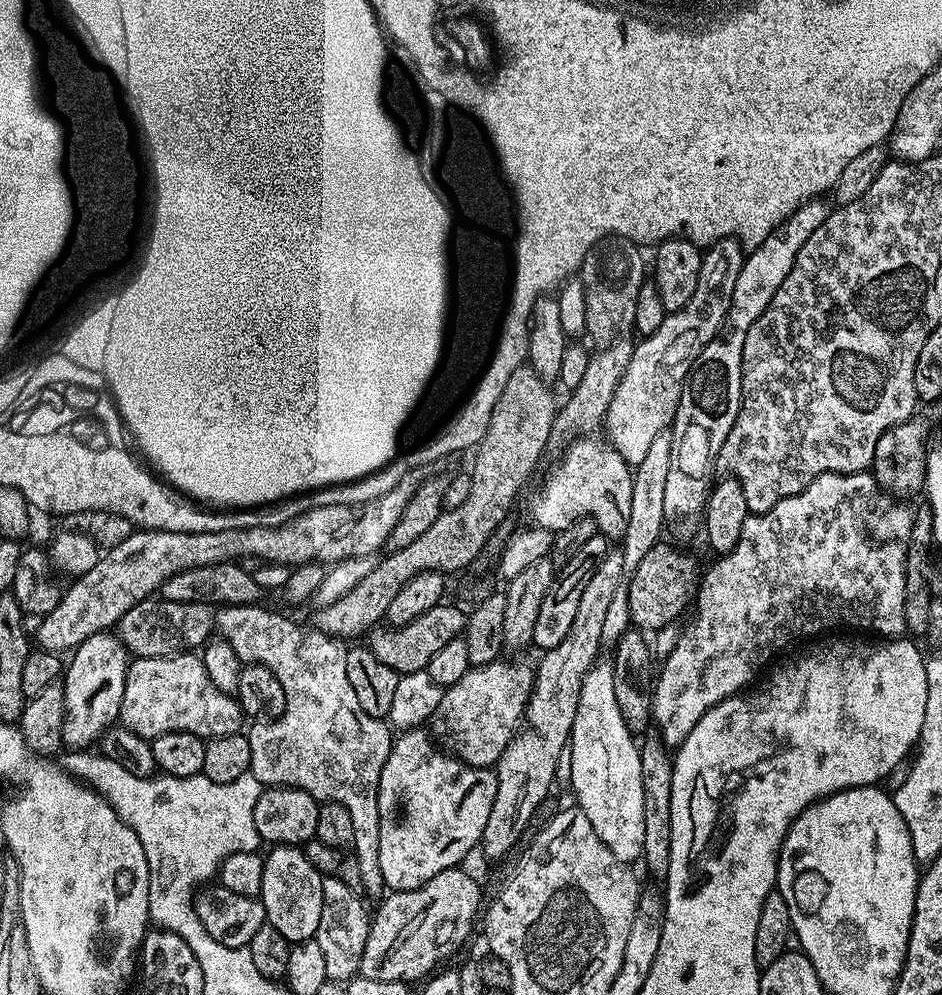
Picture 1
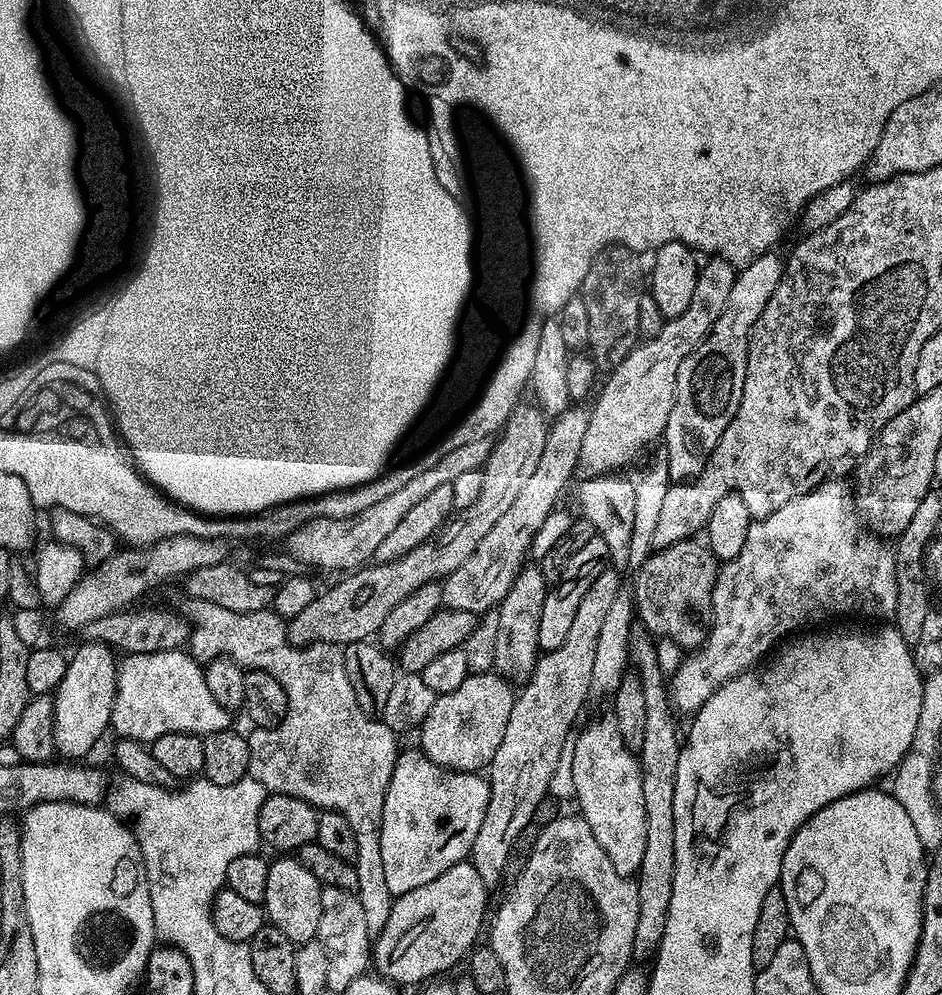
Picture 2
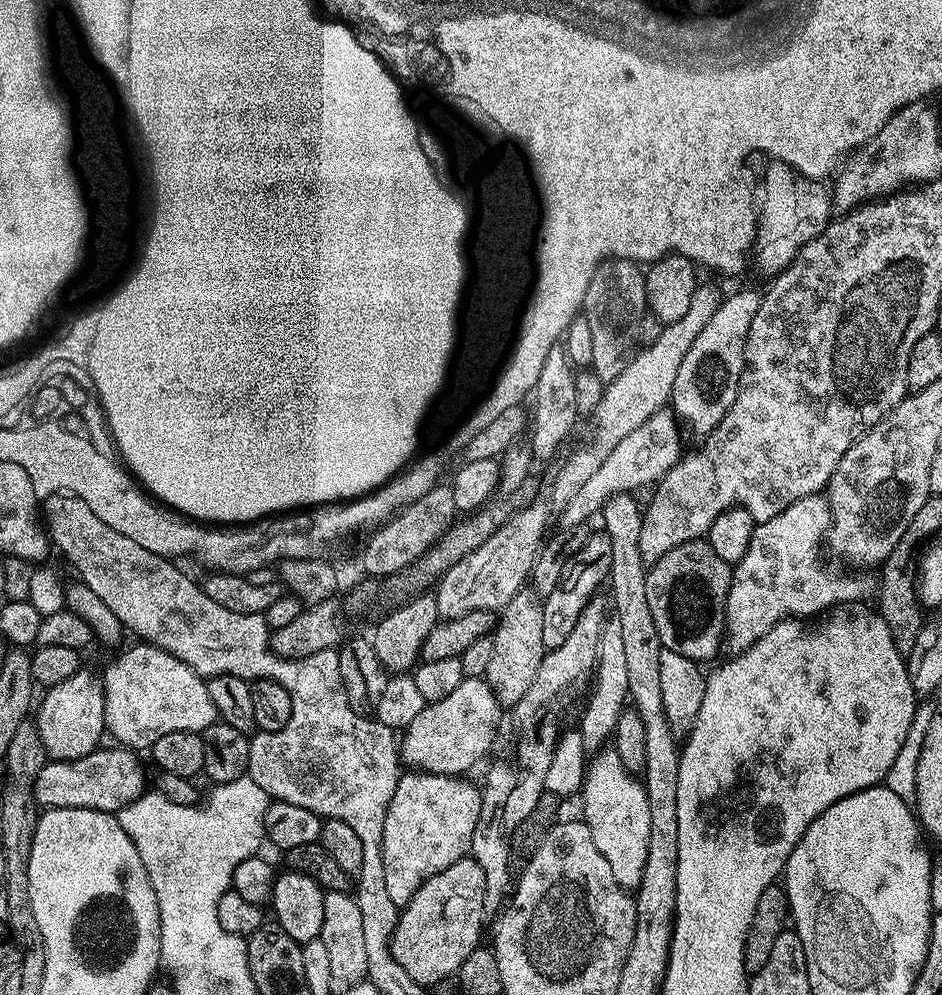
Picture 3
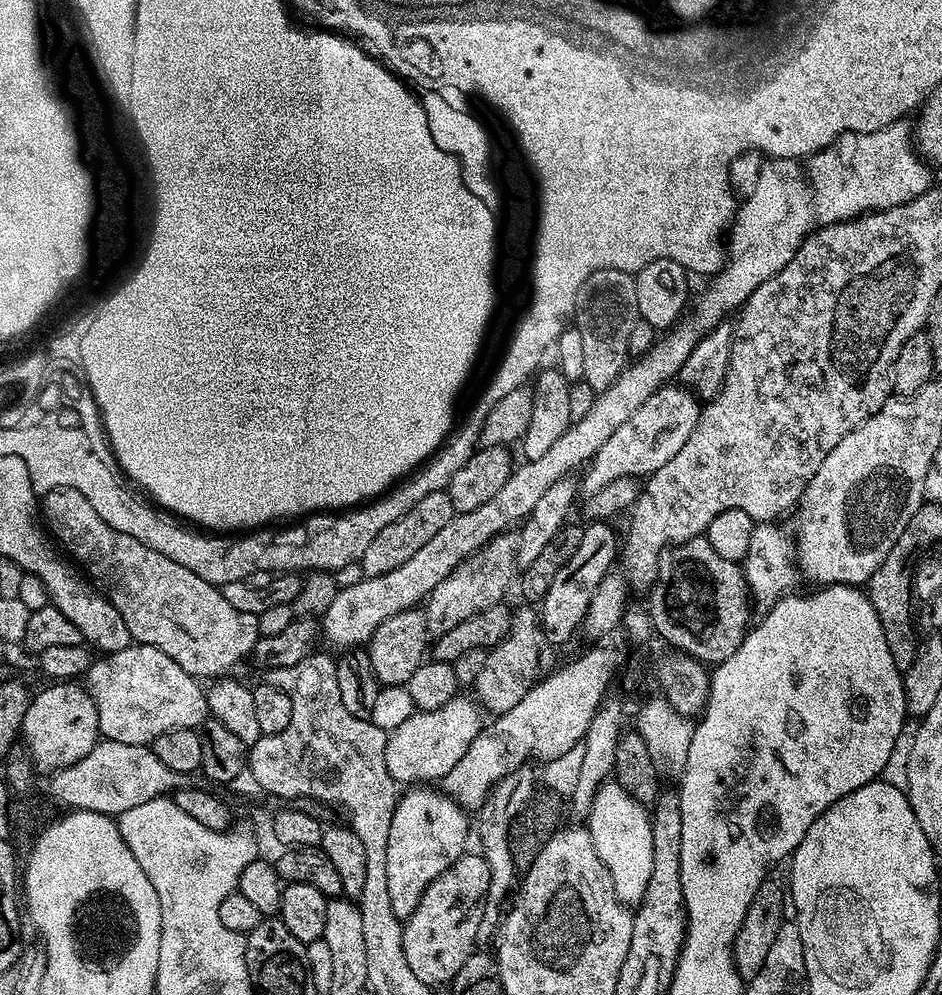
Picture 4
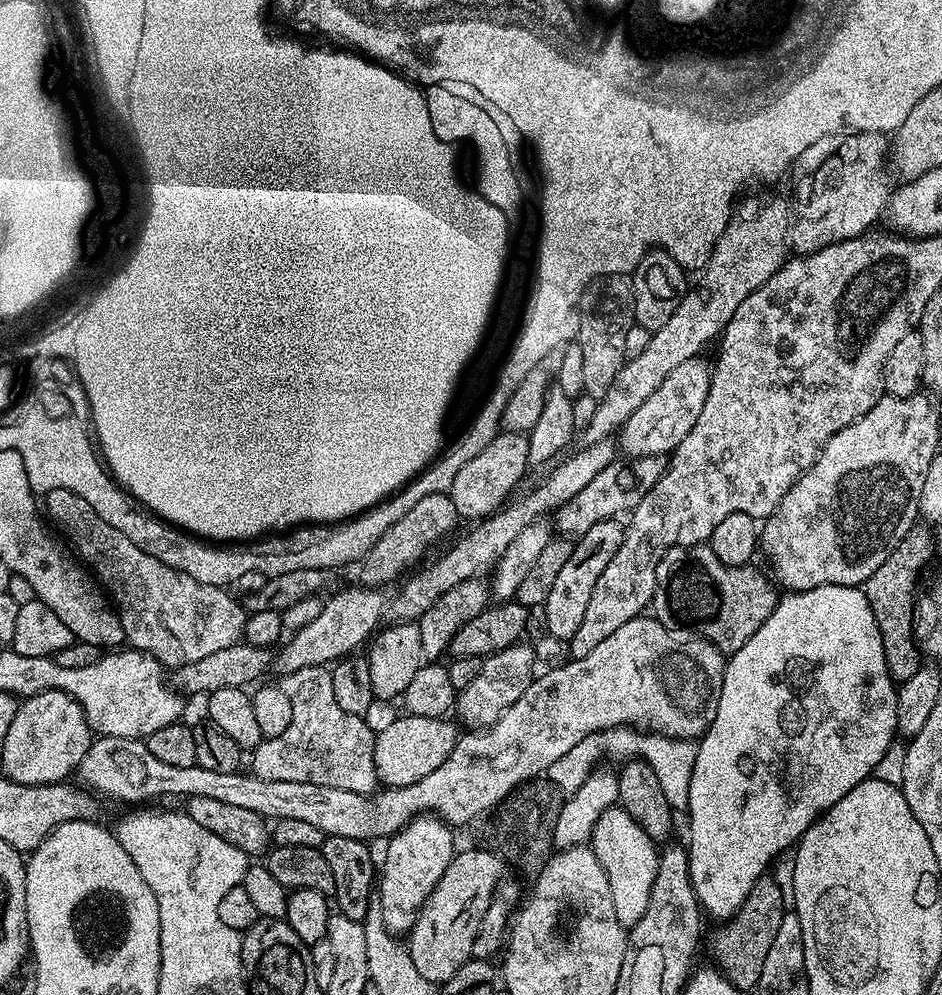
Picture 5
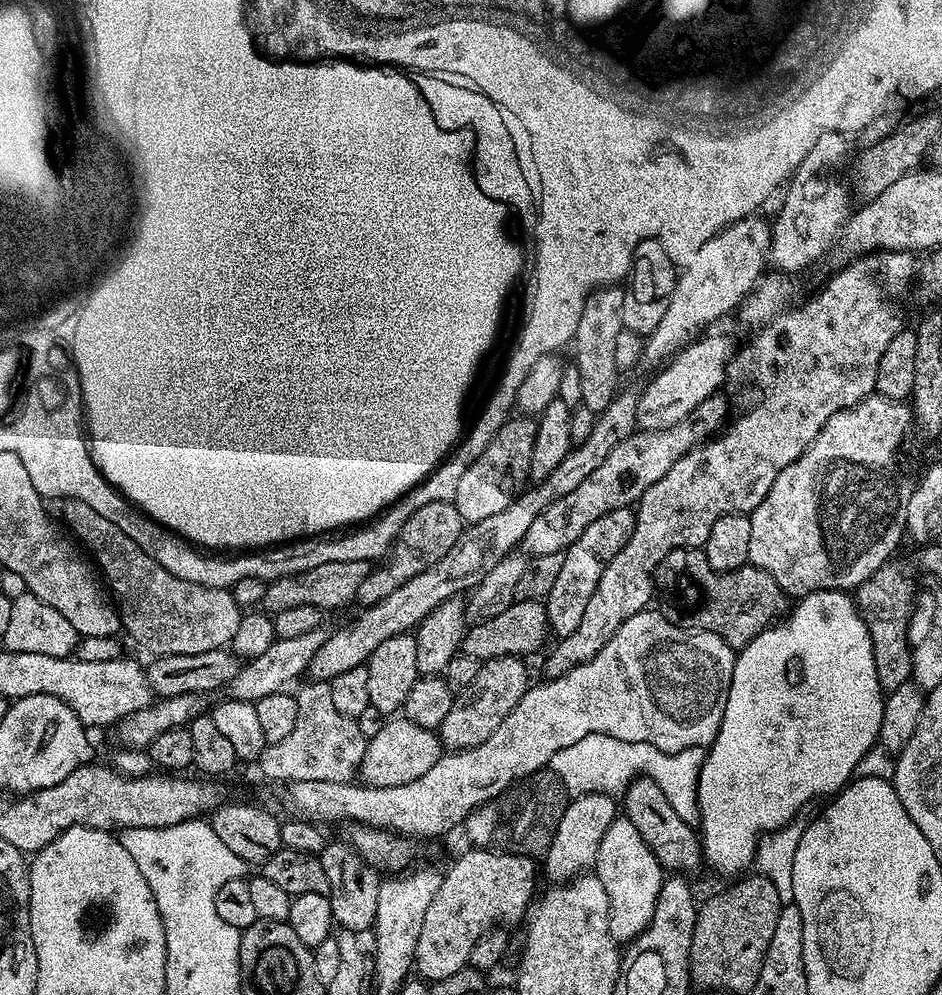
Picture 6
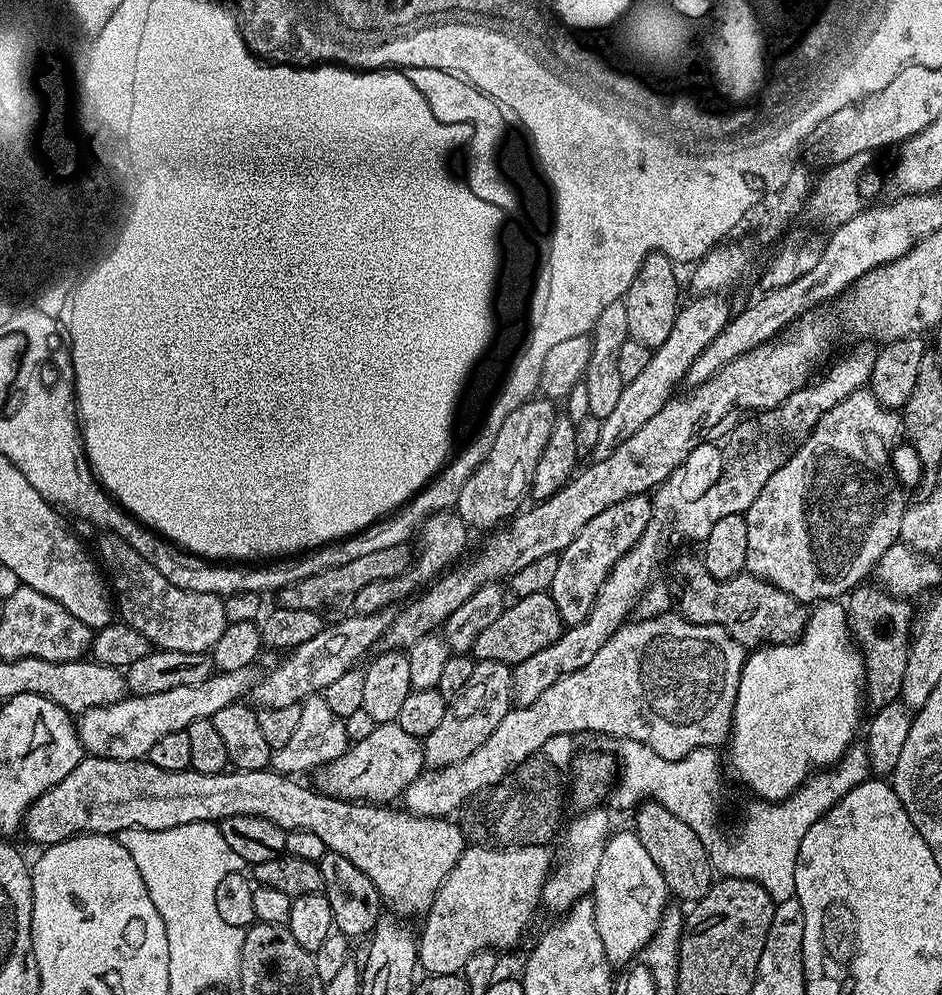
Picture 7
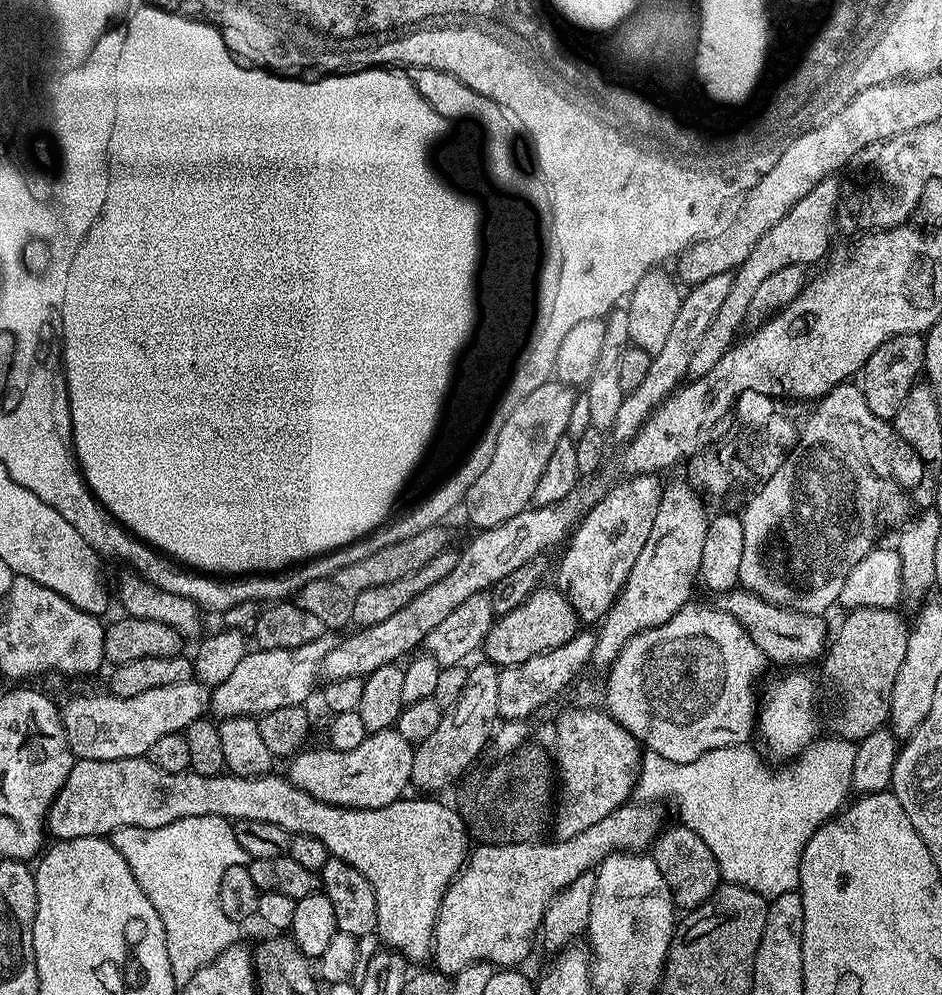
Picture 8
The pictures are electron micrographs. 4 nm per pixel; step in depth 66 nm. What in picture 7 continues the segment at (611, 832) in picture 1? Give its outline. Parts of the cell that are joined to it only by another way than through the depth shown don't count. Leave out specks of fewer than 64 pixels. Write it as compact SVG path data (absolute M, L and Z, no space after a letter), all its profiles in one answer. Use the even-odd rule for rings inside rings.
M616 830L609 835L602 850L596 885L590 896L596 906L598 938L602 938L608 959L616 966L627 965L639 957L646 942L654 938L664 909L670 904L668 887L658 866L654 866L654 858L650 858L646 846L642 846L632 830Z

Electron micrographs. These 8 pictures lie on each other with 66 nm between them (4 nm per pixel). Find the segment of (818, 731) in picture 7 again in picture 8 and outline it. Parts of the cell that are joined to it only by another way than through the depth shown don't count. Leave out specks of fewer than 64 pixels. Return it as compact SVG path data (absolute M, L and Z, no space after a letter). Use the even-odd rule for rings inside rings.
M788 670L768 689L763 689L762 703L758 708L758 736L764 739L772 756L781 756L788 762L809 748L817 739L820 728L820 712L816 709L816 684L804 670Z

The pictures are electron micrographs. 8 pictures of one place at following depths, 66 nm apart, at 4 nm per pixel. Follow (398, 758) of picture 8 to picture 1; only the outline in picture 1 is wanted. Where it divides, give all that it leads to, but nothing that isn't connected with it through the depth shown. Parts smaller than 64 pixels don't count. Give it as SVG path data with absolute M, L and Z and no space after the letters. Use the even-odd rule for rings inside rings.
M507 658L469 668L466 674L462 674L462 678L458 678L458 682L444 688L442 702L438 702L438 710L434 710L430 721L431 735L435 737L443 751L455 756L464 764L475 768L492 768L521 727L531 697L533 675L532 664L523 664L520 660Z

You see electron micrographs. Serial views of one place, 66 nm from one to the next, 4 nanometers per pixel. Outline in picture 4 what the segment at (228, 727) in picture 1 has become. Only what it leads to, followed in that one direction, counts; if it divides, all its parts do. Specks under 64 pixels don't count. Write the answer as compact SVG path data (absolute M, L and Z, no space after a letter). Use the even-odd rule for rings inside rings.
M135 642L126 650L110 652L93 659L86 673L86 687L98 712L101 737L114 742L130 742L130 746L151 745L152 740L158 738L158 734L166 734L166 730L199 729L210 716L208 698L200 684L197 677L186 674L186 670L182 670L174 658L162 654L162 650Z

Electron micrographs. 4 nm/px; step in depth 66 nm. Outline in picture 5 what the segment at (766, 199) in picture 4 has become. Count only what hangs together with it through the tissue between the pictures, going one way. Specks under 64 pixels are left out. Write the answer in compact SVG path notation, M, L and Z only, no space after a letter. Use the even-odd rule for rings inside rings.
M750 198L733 211L732 220L712 248L702 281L685 293L669 321L653 336L642 356L627 359L603 396L592 420L581 429L584 446L613 437L630 415L654 394L675 367L695 359L712 338L717 339L733 317L734 311L759 286L779 270L790 252L791 205L780 198ZM344 588L333 591L324 600L322 612L314 622L307 623L302 629L291 633L290 639L274 656L274 672L283 678L302 670L306 666L328 666L333 662L353 653L359 644L369 641L369 638L381 625L380 619L386 616L386 596L379 588Z

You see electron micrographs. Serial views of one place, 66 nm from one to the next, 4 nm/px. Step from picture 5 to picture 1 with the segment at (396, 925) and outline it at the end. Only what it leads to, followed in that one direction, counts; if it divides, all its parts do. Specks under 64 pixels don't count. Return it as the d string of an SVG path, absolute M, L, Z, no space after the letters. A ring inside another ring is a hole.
M423 727L410 728L401 731L392 741L390 758L386 758L386 766L382 766L382 776L378 778L378 866L382 866L382 878L385 889L393 892L414 890L418 886L430 882L434 874L442 874L442 870L457 867L468 856L468 851L480 844L480 838L486 827L486 820L490 815L490 808L494 803L494 794L497 793L498 782L492 768L475 768L457 760L455 756L443 751L435 739Z

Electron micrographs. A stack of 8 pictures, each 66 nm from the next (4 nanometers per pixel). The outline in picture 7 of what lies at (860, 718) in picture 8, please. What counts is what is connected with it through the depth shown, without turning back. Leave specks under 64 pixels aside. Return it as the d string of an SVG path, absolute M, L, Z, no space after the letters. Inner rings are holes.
M863 587L853 588L846 597L848 628L856 647L860 649L860 655L864 657L867 703L873 709L878 709L900 700L902 678L906 678L908 645L914 627L914 608L908 605L911 603L907 599L891 596L883 587Z

